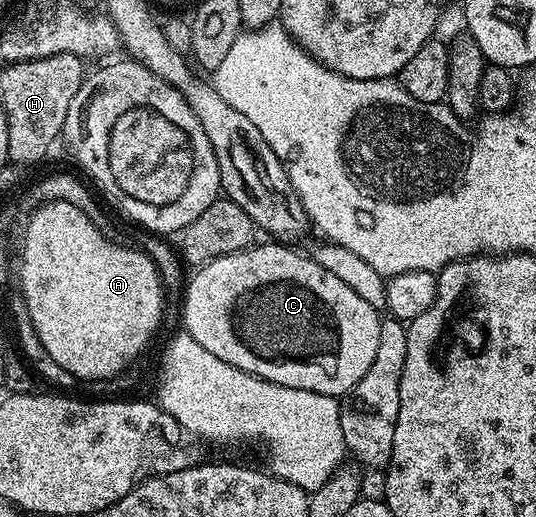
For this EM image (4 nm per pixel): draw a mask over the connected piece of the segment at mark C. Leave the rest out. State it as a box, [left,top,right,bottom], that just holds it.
[182,242,382,398]

